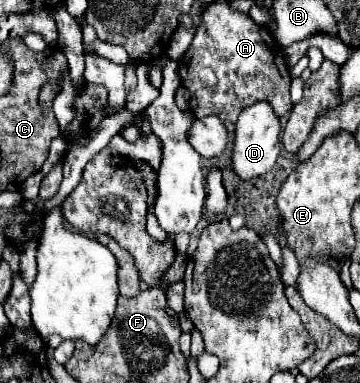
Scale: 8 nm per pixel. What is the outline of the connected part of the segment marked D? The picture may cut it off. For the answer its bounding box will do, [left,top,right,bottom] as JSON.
[232,102,282,180]

